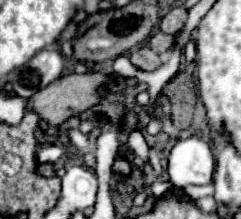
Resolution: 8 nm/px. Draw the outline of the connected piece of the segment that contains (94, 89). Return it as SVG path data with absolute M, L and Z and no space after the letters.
M98 70L86 72L86 74L60 76L58 80L54 80L46 88L40 88L34 96L30 96L26 100L26 108L36 112L40 116L40 120L48 122L48 126L60 126L70 116L80 116L84 110L88 110L94 104L98 104L98 100L100 100L100 86L104 82L106 82L106 76L102 72L98 72Z

